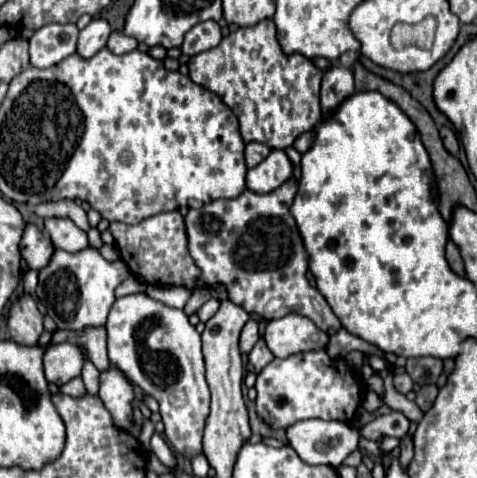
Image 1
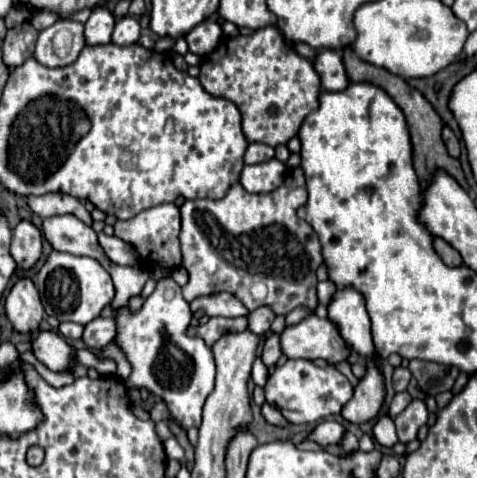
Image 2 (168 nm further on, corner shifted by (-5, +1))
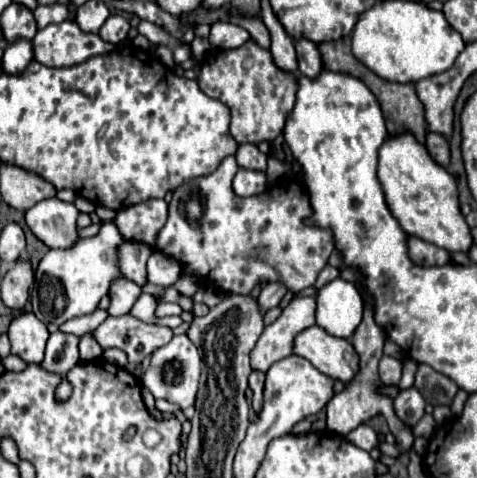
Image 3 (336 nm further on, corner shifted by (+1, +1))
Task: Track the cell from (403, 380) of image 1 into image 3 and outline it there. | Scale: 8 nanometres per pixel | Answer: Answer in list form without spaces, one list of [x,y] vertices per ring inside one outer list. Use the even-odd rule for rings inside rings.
[[[383,356],[379,360],[379,376],[385,384],[397,384],[401,380],[401,362],[393,356]]]

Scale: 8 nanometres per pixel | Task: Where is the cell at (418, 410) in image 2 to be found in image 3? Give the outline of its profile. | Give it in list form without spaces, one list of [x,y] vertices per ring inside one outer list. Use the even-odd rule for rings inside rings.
[[[415,386],[403,390],[401,396],[397,396],[397,400],[395,400],[397,416],[409,426],[415,426],[419,422],[419,418],[425,414],[423,408],[425,408],[425,400],[421,398],[421,394]]]

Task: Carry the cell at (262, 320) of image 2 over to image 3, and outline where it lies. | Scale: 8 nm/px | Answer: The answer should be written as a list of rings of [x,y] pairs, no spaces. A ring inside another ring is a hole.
[[[269,282],[261,294],[259,294],[259,304],[261,304],[261,312],[267,312],[269,308],[277,306],[281,302],[281,298],[285,296],[287,288],[283,282]]]

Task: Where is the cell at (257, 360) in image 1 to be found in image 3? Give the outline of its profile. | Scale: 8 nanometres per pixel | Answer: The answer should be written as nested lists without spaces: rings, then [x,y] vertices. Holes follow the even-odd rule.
[[[295,296],[281,312],[281,316],[265,326],[261,338],[251,350],[251,368],[267,372],[275,362],[293,354],[295,336],[315,326],[315,298]]]

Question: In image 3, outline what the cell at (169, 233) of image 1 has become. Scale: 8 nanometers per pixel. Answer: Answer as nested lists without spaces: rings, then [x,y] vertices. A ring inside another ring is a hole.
[[[151,198],[147,202],[119,210],[115,226],[119,228],[125,240],[155,246],[157,232],[161,230],[165,220],[167,220],[167,202],[161,198]]]

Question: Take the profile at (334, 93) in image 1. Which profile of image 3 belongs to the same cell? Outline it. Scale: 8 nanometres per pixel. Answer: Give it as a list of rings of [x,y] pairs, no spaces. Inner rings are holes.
[[[297,38],[295,50],[297,50],[297,60],[299,60],[299,72],[309,78],[319,76],[319,72],[323,70],[323,64],[321,64],[321,54],[317,52],[317,44],[313,44],[307,38]]]

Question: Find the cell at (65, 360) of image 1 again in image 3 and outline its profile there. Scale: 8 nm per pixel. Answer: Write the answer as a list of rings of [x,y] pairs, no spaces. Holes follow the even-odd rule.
[[[23,312],[11,320],[7,330],[11,342],[11,354],[19,356],[23,362],[43,362],[45,342],[49,332],[33,312]]]

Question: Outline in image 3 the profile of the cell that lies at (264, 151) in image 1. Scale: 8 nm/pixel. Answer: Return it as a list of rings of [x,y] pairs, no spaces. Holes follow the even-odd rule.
[[[241,144],[235,152],[235,158],[239,162],[241,168],[245,170],[265,170],[267,168],[267,156],[263,152],[259,152],[259,148],[255,144]]]

